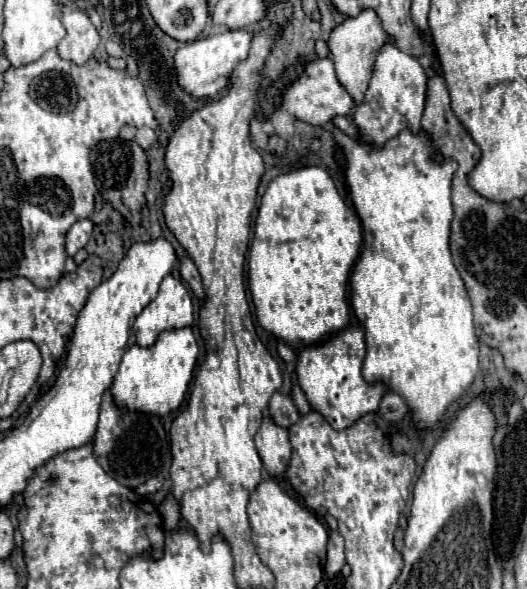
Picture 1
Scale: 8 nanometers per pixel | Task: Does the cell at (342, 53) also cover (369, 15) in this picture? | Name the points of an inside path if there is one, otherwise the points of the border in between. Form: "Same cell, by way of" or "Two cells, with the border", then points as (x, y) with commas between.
Same cell, by way of (342, 44)

